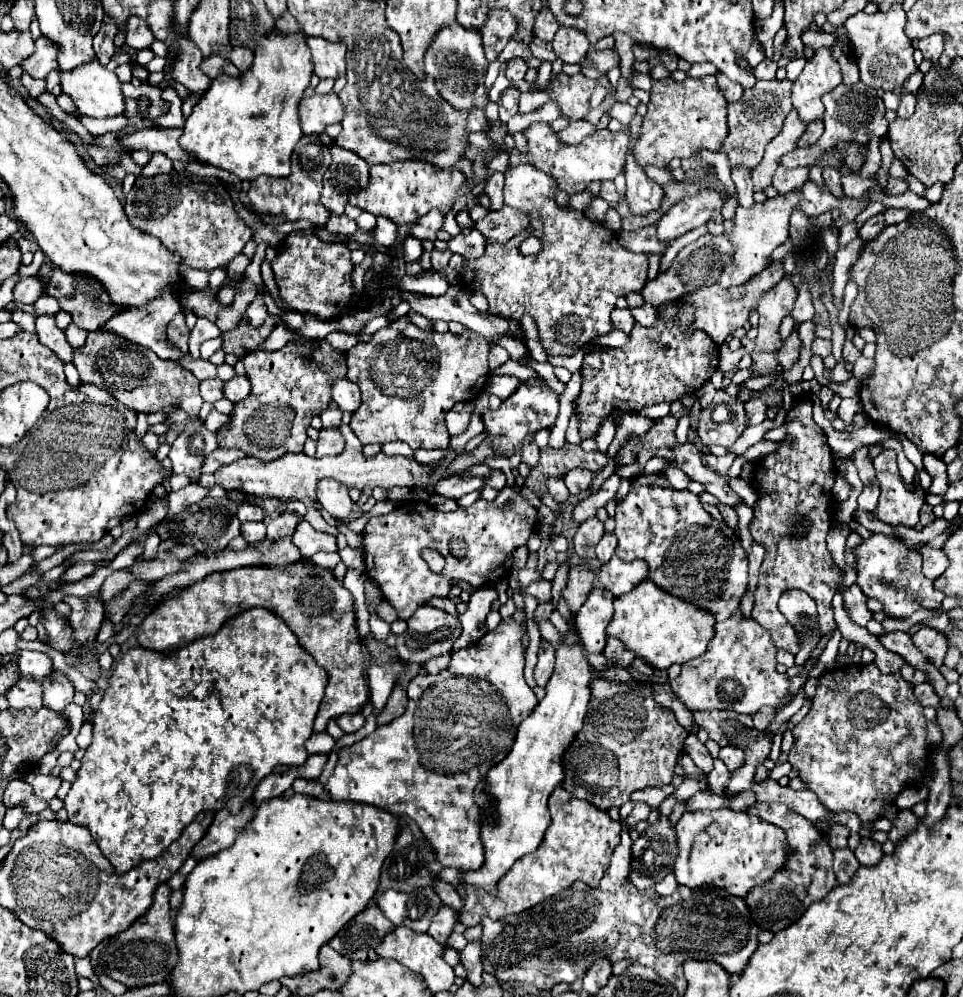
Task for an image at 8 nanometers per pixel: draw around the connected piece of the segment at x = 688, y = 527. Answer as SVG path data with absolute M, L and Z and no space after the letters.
M641 474L641 476L635 476L635 478L631 480L631 490L629 490L629 494L617 504L615 536L617 536L617 542L619 542L619 544L617 544L617 556L619 556L619 558L623 558L625 562L631 562L631 560L637 560L637 558L645 560L645 562L649 564L649 580L653 580L659 588L663 588L665 592L669 592L669 594L673 594L673 596L677 596L677 598L683 598L683 600L687 600L687 602L691 602L691 604L699 604L699 608L711 610L711 612L715 614L717 622L721 622L721 620L727 620L727 616L731 616L731 612L735 612L735 608L739 608L741 596L743 596L745 590L747 590L747 554L745 554L745 550L741 548L741 542L739 542L739 538L735 536L735 532L731 532L731 528L727 528L723 522L717 522L717 520L715 520L715 526L711 526L711 522L713 522L713 518L703 510L699 496L695 496L695 494L689 492L689 490L681 490L681 492L675 490L663 474Z

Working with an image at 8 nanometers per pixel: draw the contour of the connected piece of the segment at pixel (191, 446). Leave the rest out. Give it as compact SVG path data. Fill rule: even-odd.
M189 418L183 432L171 444L169 460L173 464L173 474L195 476L191 480L197 482L201 476L203 460L217 448L217 436L209 432L199 418Z

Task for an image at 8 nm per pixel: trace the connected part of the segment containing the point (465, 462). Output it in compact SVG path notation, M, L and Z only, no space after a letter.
M341 424L339 430L343 432L343 438L347 440L345 450L337 456L327 456L327 458L309 458L303 452L301 454L287 454L281 456L279 460L271 460L271 462L263 462L257 458L243 458L237 460L229 466L219 468L219 472L215 474L217 484L221 484L225 490L243 490L249 496L259 496L259 498L279 498L279 500L299 500L305 506L315 506L315 480L319 478L335 478L337 482L345 484L347 488L393 488L393 486L405 486L405 488L433 488L441 478L453 476L453 474L463 474L465 470L469 470L471 466L477 466L481 462L485 462L487 458L497 458L499 452L495 452L495 446L491 444L491 440L485 440L479 448L475 448L473 452L463 452L457 454L453 458L453 462L449 464L419 464L413 458L405 458L405 456L387 456L383 452L379 452L377 456L363 456L361 452L361 444L359 438L353 436L351 428L347 424Z

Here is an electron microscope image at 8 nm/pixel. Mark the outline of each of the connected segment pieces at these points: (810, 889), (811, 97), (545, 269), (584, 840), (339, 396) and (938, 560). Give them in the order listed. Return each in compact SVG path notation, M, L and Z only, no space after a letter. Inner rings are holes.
M763 802L763 804L753 804L745 812L751 816L759 816L761 820L781 828L785 832L787 844L789 844L789 858L787 858L785 866L779 872L775 872L775 876L767 884L755 886L743 898L755 924L761 930L769 930L775 934L775 932L791 926L791 922L795 918L799 918L809 908L809 904L823 900L827 896L827 892L831 892L837 886L837 878L833 872L833 852L829 848L827 838L815 828L815 824L809 822L807 818L799 816L785 804Z
M829 48L815 50L813 58L807 60L803 72L793 82L791 100L799 118L809 124L811 120L823 118L821 96L831 92L841 82L841 70Z
M521 164L521 166L515 166L515 168L509 166L509 168L505 170L505 188L503 188L503 192L505 192L505 204L507 204L507 206L513 206L513 208L531 212L531 214L529 214L529 228L525 228L523 232L519 232L519 234L517 234L515 238L511 238L507 244L491 244L491 242L489 242L487 248L485 248L485 254L483 254L481 258L465 262L465 266L463 266L463 270L461 270L461 286L463 286L467 292L481 292L481 294L487 298L487 302L489 302L489 312L491 312L491 314L511 316L511 318L515 318L515 320L519 320L523 314L531 314L531 316L535 318L535 322L537 322L539 340L541 340L545 352L551 354L551 356L571 356L571 354L575 354L581 346L585 346L591 338L601 336L601 334L607 334L609 330L613 330L613 328L611 328L611 318L609 318L609 314L611 314L611 310L615 308L617 298L619 298L619 296L625 296L625 294L629 294L629 292L641 290L643 284L647 282L647 254L635 254L635 252L625 250L625 248L617 242L617 236L615 236L611 230L607 230L607 228L605 228L603 224L599 224L599 222L589 220L583 212L565 210L565 208L557 206L555 200L553 200L553 194L557 192L555 180L551 180L551 176L547 176L545 172L539 172L539 170L537 170L535 166L531 166L531 164ZM527 236L537 236L537 238L541 240L543 248L541 248L541 252L539 252L537 256L523 256L523 254L519 254L517 248L519 248L519 244L521 244Z
M563 786L551 792L549 812L551 824L543 836L543 842L533 854L527 854L513 864L507 876L499 880L499 892L495 896L475 886L457 888L463 900L463 908L459 910L459 922L463 926L477 926L485 916L489 916L491 920L499 920L507 914L523 912L543 902L545 898L563 892L563 888L569 888L575 880L591 886L599 884L603 872L607 870L611 854L621 840L621 824L611 820L607 812L595 808L591 802L571 796Z
M343 378L343 380L335 382L333 400L337 402L339 410L343 410L343 412L355 412L359 408L359 404L361 404L361 392L359 392L355 382Z
M923 546L921 556L923 556L923 576L925 578L935 580L947 570L947 556L943 556L943 550Z

